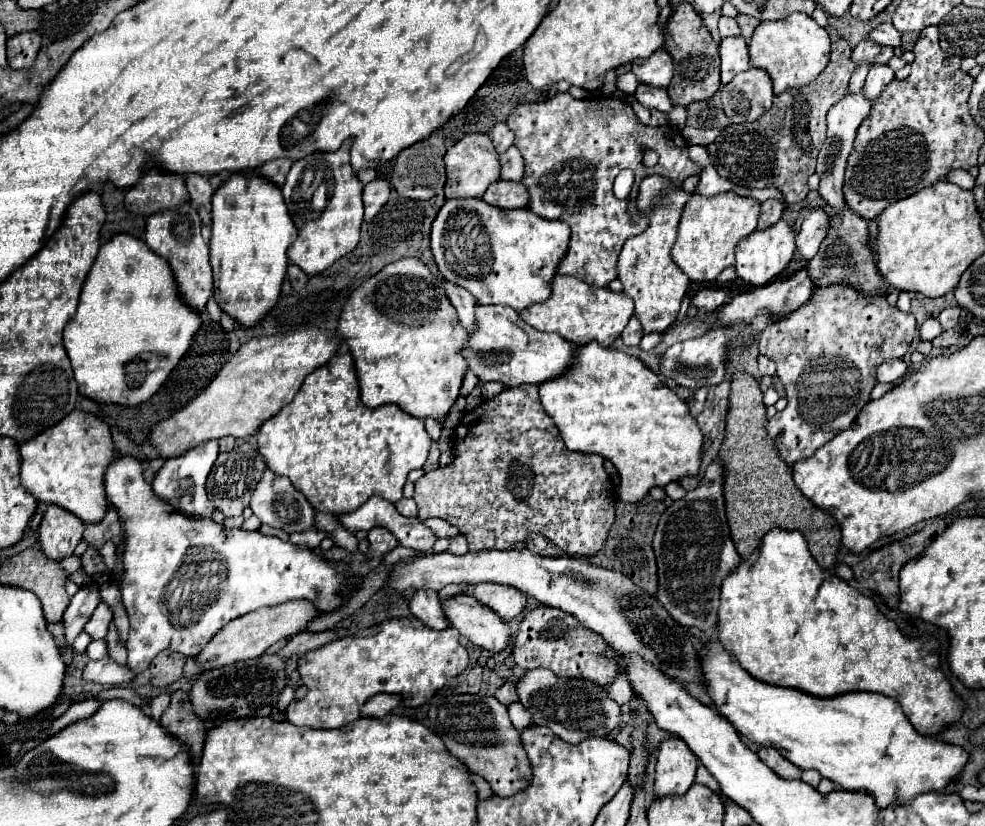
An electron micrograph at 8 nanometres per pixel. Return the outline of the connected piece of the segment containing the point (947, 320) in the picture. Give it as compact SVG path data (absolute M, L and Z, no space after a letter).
M947 308L947 310L943 310L943 312L939 314L939 322L941 322L943 330L949 330L949 328L957 326L959 312L961 312L961 308Z

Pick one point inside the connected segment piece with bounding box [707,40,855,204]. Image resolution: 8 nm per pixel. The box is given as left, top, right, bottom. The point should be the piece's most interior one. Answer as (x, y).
(780, 149)

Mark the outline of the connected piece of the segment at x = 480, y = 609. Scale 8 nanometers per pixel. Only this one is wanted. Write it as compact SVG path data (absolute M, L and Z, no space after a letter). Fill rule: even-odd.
M457 594L441 600L441 608L445 618L459 634L467 636L475 646L487 648L491 652L505 650L513 632L511 628L493 614L491 608L479 604L469 594Z

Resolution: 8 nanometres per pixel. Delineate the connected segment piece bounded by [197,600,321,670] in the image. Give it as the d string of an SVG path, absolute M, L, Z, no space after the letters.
M293 600L293 602L285 602L281 606L253 610L241 618L235 618L233 622L229 622L229 626L225 626L221 632L217 632L217 636L213 636L213 640L197 654L197 660L205 670L213 670L213 668L229 666L229 664L235 664L241 660L257 658L277 640L287 640L287 638L303 632L305 626L309 622L313 622L317 616L321 616L321 612L309 600Z

